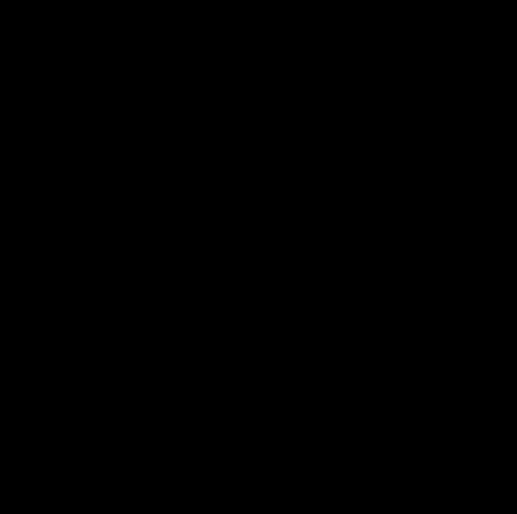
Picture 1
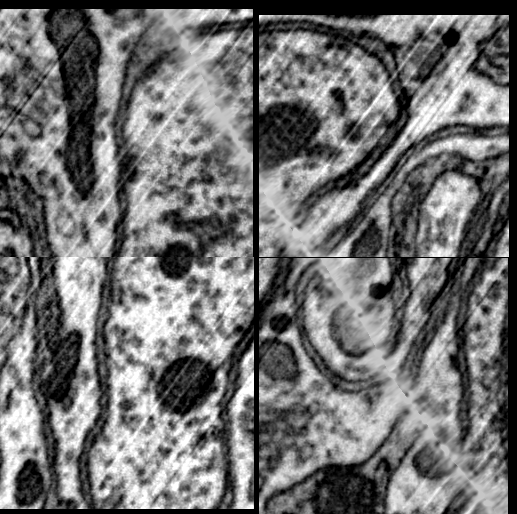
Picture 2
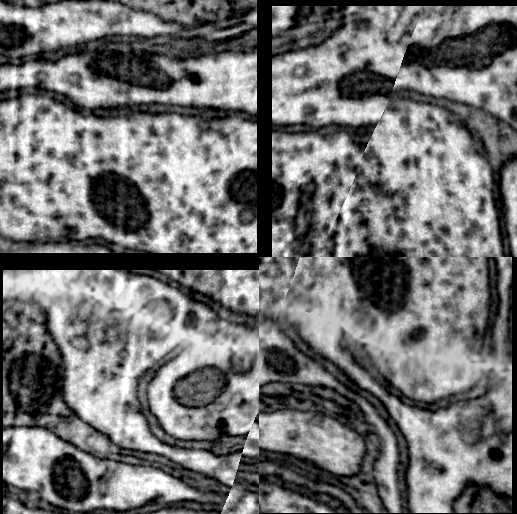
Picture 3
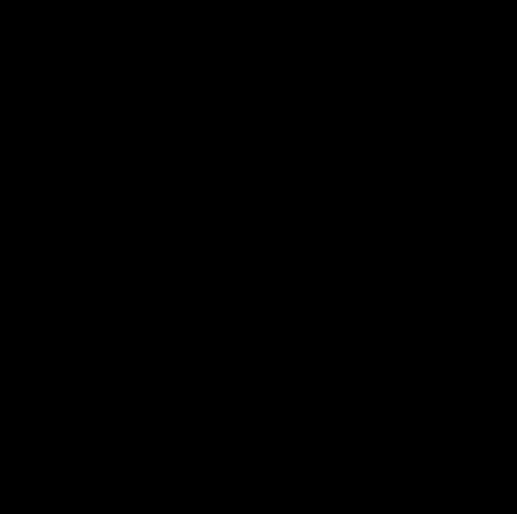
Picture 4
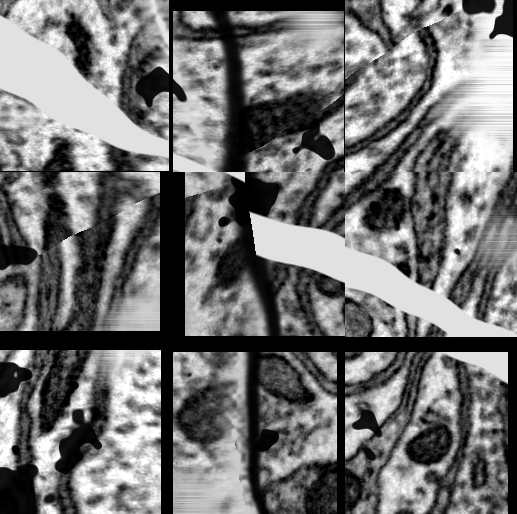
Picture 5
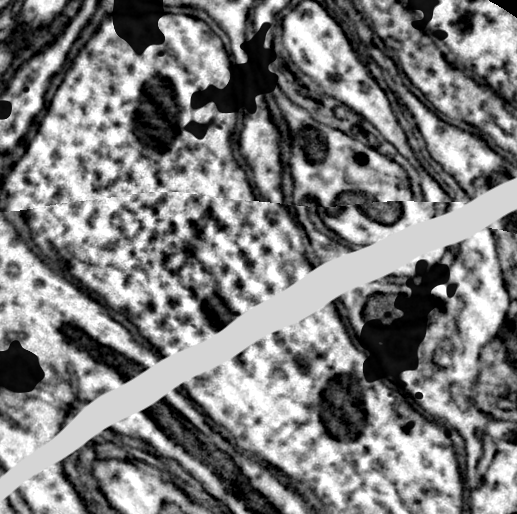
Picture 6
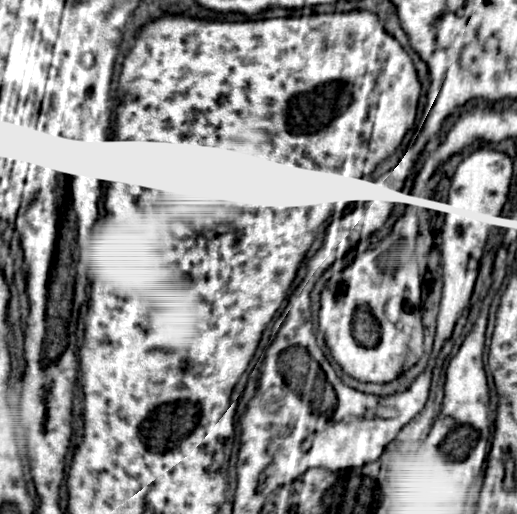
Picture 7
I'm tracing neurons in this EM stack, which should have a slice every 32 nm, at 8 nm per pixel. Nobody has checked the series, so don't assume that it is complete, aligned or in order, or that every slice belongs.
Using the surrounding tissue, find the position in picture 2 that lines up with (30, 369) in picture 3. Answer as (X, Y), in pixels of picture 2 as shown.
(330, 502)

